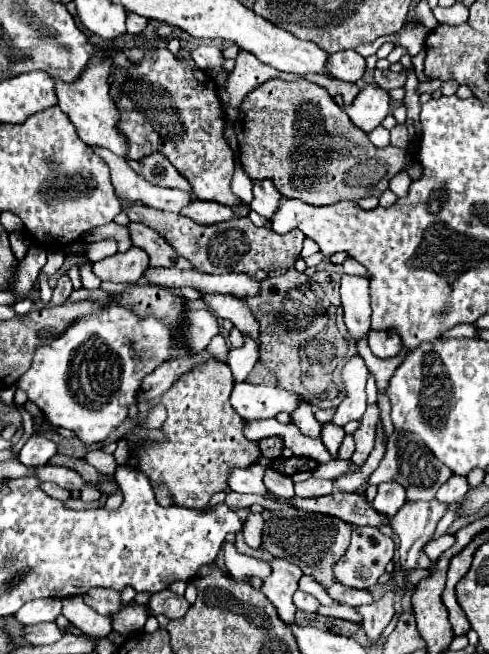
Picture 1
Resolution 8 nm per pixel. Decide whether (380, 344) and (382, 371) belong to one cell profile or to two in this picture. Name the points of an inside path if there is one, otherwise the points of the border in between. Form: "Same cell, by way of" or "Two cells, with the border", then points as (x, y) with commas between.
Two cells, with the border (368, 335), (368, 345), (370, 345), (372, 353), (376, 357), (379, 357), (380, 359), (393, 358), (397, 356), (403, 349), (403, 346)

